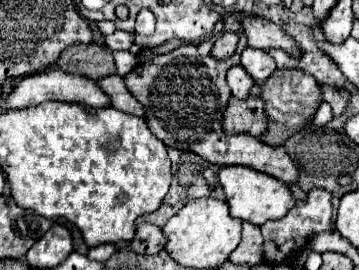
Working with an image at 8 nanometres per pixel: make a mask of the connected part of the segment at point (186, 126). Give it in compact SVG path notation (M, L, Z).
M183 46L177 50L155 56L145 64L137 66L125 76L127 90L143 104L145 120L149 130L165 144L179 150L189 150L199 154L203 160L217 166L249 166L259 172L265 172L285 184L299 182L299 170L285 152L283 146L269 146L259 142L249 134L229 136L221 130L223 112L231 98L231 88L227 86L227 70L239 64L241 54L237 52L223 64L223 72L183 72Z

